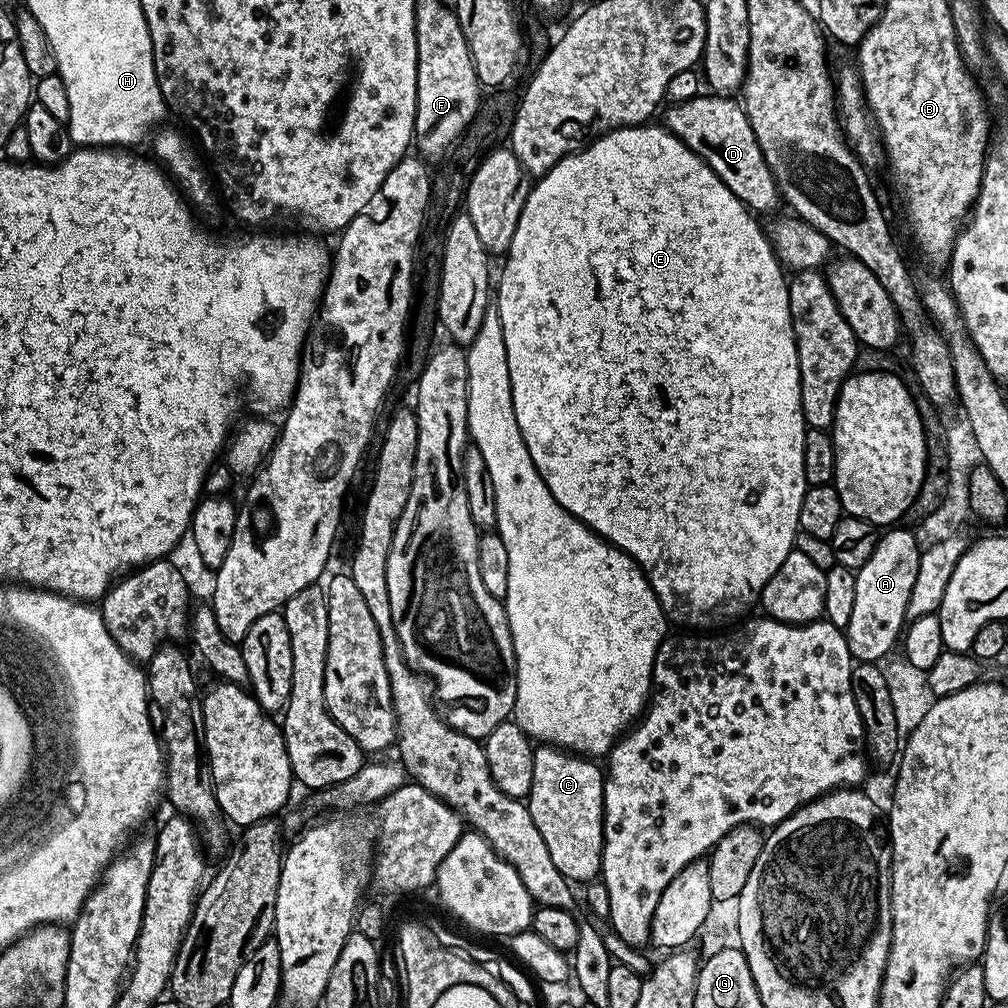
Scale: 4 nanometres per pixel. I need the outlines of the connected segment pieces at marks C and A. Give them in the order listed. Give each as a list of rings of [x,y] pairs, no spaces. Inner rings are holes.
[[[540,746],[534,751],[534,782],[530,782],[530,794],[526,803],[534,826],[542,833],[546,847],[550,849],[550,859],[554,866],[569,882],[584,880],[592,882],[600,876],[602,846],[604,845],[604,778],[605,769],[600,768],[595,759],[577,756],[555,746]]]
[[[892,526],[887,529],[881,535],[878,543],[874,546],[874,554],[870,554],[870,558],[866,558],[866,562],[861,568],[855,569],[856,573],[856,585],[854,586],[854,611],[850,614],[850,622],[846,629],[846,635],[848,638],[848,649],[852,655],[853,661],[856,662],[880,662],[883,661],[883,656],[891,650],[892,647],[897,647],[898,641],[902,636],[902,629],[905,627],[906,621],[904,615],[906,614],[906,602],[910,598],[910,590],[914,587],[914,577],[918,574],[918,562],[920,561],[920,553],[922,551],[922,544],[916,541],[916,536],[912,532],[907,532],[906,529],[900,528],[904,526]]]

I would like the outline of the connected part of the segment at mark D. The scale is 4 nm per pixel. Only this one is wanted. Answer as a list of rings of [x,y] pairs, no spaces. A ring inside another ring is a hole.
[[[701,94],[681,104],[672,104],[662,119],[663,127],[704,159],[710,170],[714,170],[714,174],[718,174],[718,178],[722,178],[753,213],[772,212],[782,204],[780,187],[772,177],[743,107],[732,100],[735,99],[724,94]]]

